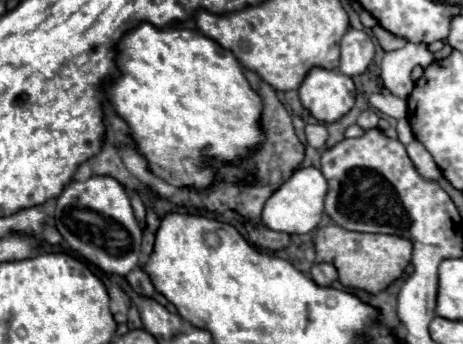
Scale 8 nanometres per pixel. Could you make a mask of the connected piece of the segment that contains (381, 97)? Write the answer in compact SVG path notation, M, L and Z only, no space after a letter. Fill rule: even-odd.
M376 92L370 96L370 104L380 110L386 116L394 116L394 118L406 118L406 100L400 100L398 96L392 96L390 92Z

